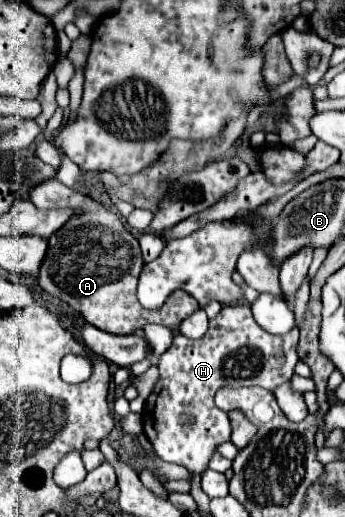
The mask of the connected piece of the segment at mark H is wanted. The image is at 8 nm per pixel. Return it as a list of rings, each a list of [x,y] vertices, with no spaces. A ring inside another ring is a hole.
[[[246,304],[224,306],[220,314],[210,320],[208,332],[198,340],[176,334],[172,346],[160,356],[160,378],[142,414],[144,434],[154,454],[164,462],[182,464],[190,474],[202,474],[216,448],[230,440],[228,414],[214,406],[216,390],[222,386],[266,386],[266,390],[272,392],[290,380],[292,368],[298,362],[296,344],[298,328],[284,336],[266,334]],[[180,414],[190,414],[194,424],[182,424]]]

